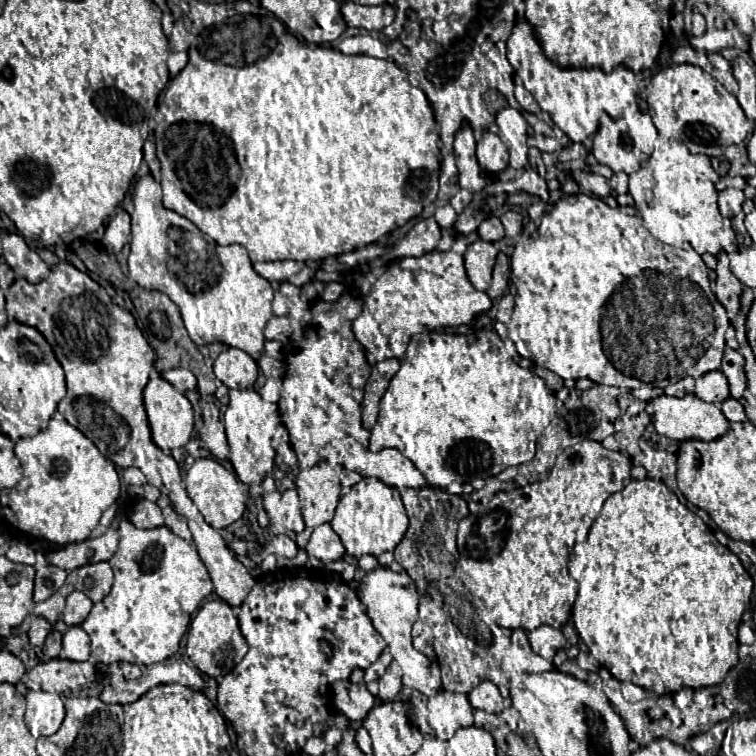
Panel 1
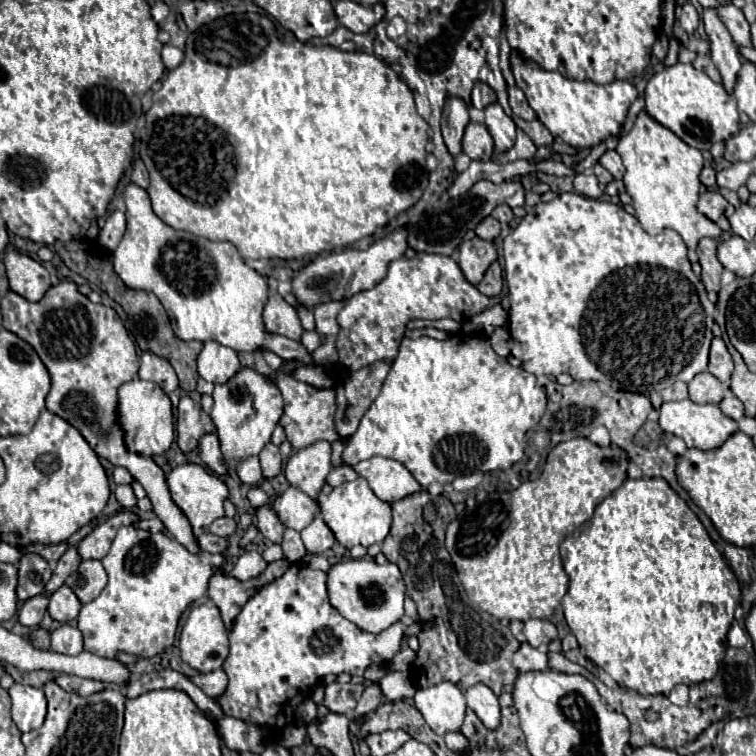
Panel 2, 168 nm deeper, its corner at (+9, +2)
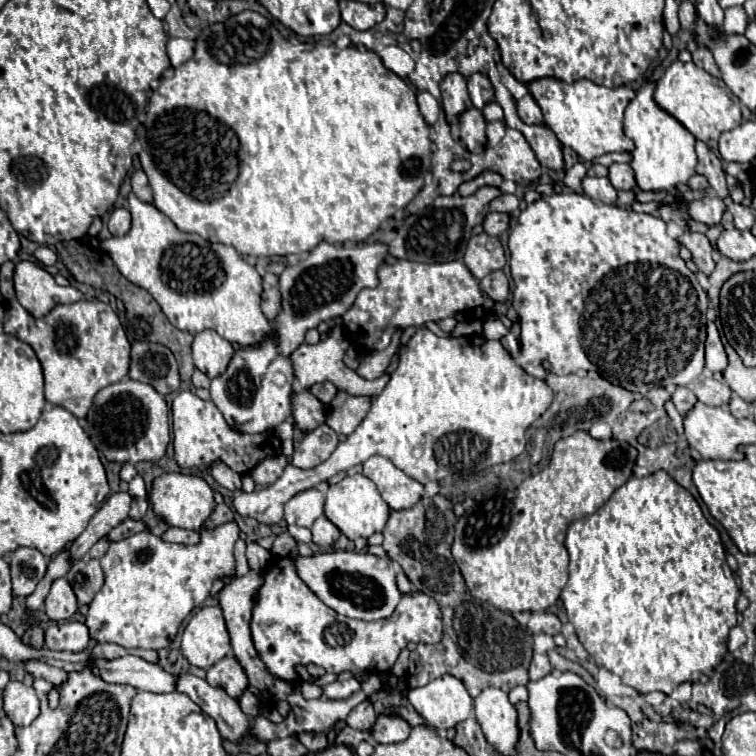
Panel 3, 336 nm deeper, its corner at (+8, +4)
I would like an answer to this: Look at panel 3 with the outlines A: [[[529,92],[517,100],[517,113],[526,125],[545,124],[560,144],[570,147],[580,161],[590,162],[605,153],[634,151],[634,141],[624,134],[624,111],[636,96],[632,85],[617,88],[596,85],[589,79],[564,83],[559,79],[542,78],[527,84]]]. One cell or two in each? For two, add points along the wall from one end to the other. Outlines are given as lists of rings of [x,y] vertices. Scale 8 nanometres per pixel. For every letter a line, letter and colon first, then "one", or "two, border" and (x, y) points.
A: two, border (530, 91), (541, 111), (543, 123)

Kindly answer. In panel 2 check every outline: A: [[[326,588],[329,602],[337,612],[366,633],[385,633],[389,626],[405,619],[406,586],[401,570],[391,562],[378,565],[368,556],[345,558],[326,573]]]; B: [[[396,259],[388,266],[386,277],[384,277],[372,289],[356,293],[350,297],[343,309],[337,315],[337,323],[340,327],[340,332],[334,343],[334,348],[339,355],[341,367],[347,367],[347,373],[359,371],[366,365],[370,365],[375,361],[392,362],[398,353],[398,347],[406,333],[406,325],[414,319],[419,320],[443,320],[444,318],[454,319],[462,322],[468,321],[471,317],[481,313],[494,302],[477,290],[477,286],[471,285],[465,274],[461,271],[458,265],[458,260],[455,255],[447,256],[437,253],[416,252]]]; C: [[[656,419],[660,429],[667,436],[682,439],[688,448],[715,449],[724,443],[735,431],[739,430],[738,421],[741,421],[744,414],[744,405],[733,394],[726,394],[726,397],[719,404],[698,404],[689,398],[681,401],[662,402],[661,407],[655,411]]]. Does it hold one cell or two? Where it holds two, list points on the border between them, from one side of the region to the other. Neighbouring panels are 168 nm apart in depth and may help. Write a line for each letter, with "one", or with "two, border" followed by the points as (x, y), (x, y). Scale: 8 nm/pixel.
A: one
B: one
C: two, border (718, 404), (718, 408), (736, 422)

